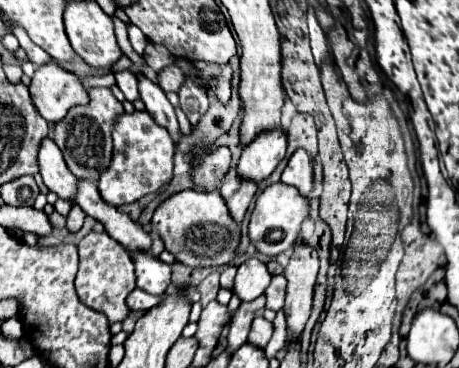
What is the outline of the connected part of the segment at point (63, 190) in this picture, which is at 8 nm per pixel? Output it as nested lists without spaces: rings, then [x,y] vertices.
[[[50,137],[42,139],[40,143],[38,167],[40,167],[42,181],[50,191],[58,193],[58,197],[62,199],[74,201],[72,197],[76,193],[76,177],[66,167],[62,159],[62,151],[56,147],[56,143]]]

